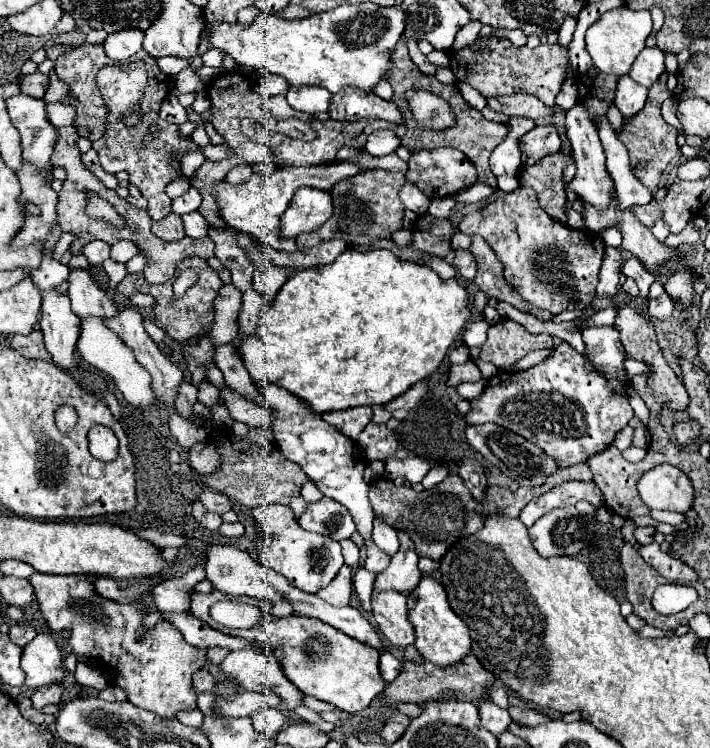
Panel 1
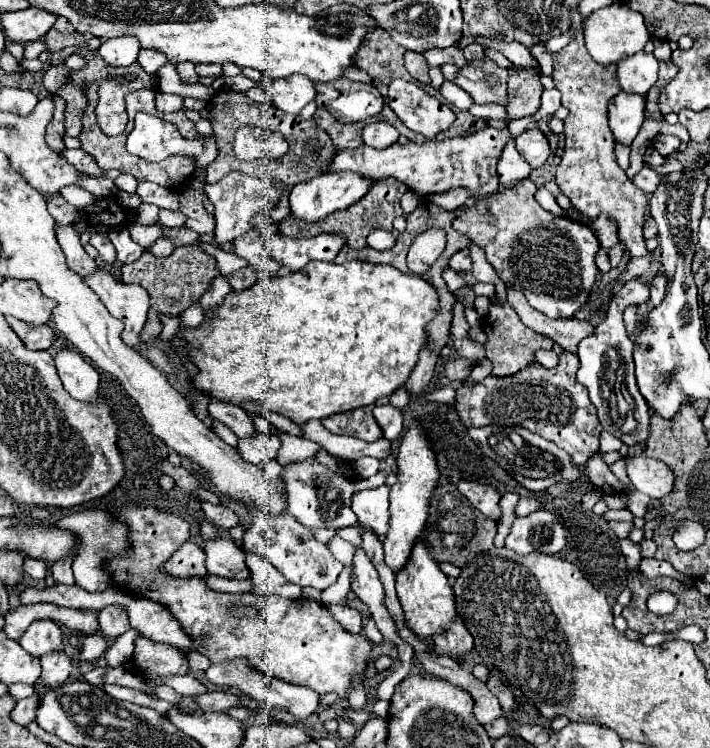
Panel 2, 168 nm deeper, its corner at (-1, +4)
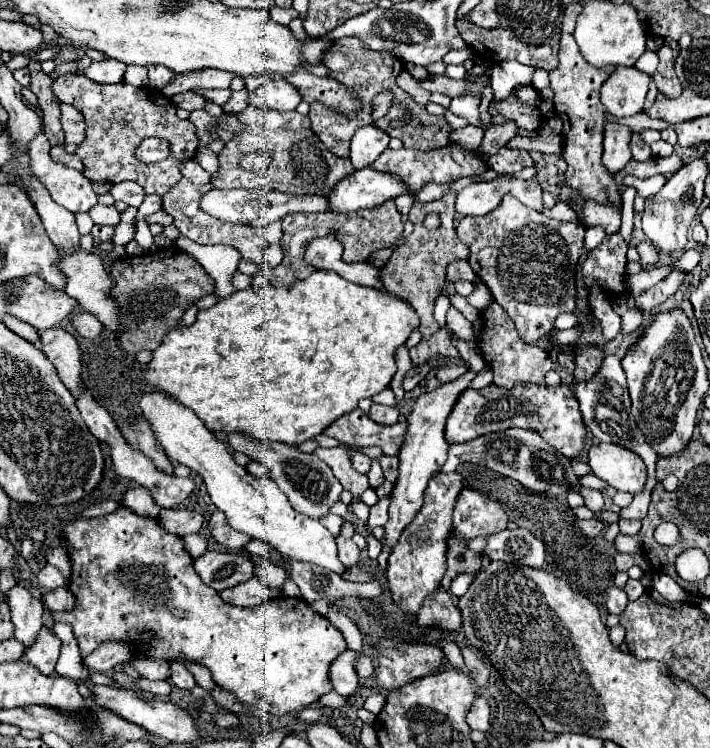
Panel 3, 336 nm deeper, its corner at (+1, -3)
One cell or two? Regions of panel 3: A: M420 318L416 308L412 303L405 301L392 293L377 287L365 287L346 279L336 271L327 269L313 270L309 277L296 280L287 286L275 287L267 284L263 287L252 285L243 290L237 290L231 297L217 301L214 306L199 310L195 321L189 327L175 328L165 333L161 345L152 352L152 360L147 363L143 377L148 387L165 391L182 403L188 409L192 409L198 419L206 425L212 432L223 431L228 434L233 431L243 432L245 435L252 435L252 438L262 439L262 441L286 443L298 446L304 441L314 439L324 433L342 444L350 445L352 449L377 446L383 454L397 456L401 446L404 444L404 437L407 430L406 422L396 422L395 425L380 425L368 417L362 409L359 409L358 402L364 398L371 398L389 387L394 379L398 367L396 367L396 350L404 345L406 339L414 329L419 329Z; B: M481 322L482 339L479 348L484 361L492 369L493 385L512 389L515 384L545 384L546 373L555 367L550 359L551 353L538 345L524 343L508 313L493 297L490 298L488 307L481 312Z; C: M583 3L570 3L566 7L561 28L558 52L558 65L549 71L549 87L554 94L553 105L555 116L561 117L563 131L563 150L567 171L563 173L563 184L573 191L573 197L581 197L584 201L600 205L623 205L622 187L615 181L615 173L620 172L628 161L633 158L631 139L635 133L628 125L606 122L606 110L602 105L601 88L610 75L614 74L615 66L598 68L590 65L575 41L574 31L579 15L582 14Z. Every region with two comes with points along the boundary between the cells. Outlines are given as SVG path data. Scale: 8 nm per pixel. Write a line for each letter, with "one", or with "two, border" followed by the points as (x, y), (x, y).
A: two, border (358, 408), (342, 414), (323, 432)
B: one
C: two, border (607, 122), (604, 125), (602, 134), (601, 162), (614, 174)

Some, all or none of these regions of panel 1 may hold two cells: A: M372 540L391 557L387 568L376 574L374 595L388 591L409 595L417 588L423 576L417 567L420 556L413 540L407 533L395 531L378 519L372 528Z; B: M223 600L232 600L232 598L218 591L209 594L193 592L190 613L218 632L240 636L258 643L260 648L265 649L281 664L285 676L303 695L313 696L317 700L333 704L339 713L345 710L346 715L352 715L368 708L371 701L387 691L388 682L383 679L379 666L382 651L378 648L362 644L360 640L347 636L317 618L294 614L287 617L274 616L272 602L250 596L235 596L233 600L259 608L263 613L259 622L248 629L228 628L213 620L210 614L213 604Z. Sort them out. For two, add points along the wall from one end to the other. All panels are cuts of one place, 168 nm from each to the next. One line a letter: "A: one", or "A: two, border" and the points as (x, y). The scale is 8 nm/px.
A: two, border (398, 531), (398, 550), (390, 556)
B: one

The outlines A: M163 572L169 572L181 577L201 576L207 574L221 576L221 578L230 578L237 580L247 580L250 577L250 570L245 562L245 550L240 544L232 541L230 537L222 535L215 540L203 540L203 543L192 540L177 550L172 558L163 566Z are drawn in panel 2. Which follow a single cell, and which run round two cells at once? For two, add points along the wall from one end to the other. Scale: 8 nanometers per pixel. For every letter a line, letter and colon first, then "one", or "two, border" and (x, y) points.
A: two, border (200, 543), (204, 552), (204, 567), (207, 573)

